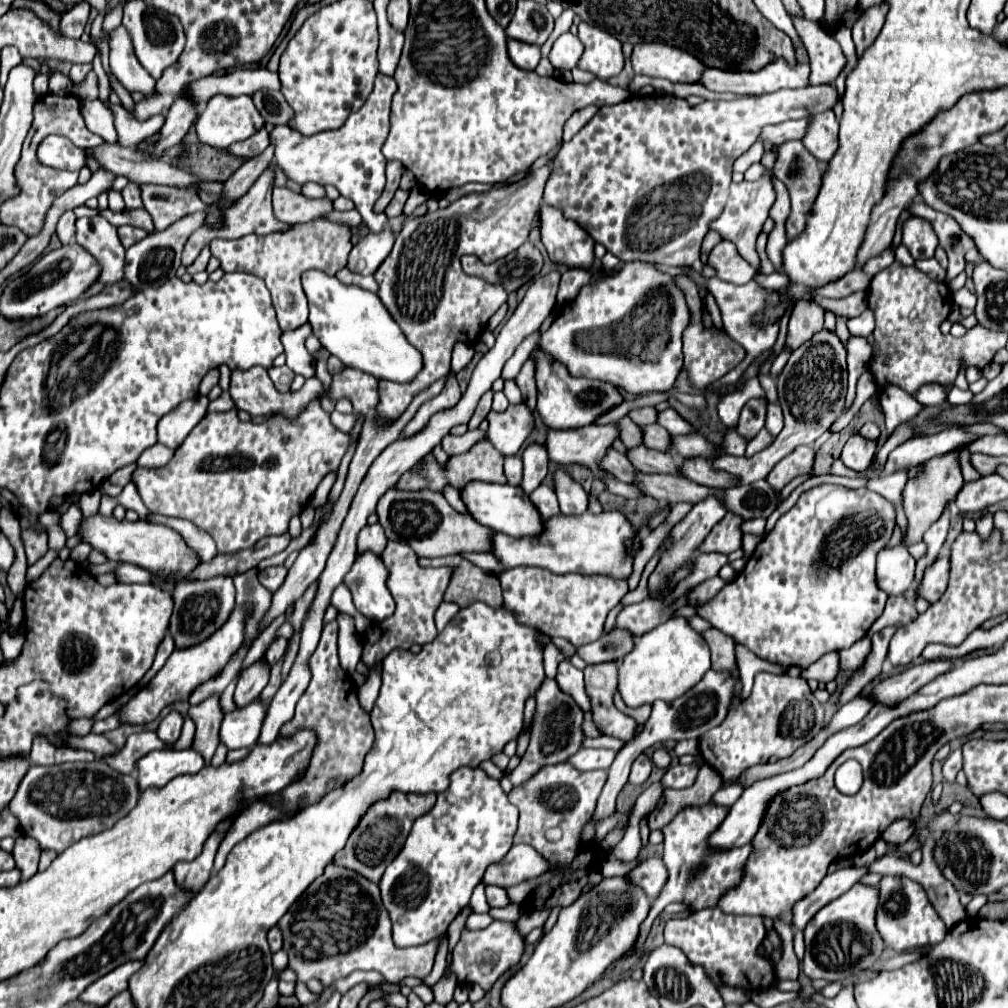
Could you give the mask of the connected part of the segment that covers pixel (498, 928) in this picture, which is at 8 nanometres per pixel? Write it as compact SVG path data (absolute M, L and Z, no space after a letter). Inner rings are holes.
M493 921L483 931L463 929L461 939L459 939L457 947L453 949L453 963L451 963L449 969L459 977L459 983L479 983L485 991L489 991L495 981L477 981L477 979L485 979L489 973L495 971L493 967L513 967L513 965L517 965L523 951L525 951L525 937L515 929L515 923ZM455 963L459 963L459 965L455 965ZM481 967L487 967L487 969L481 969Z

